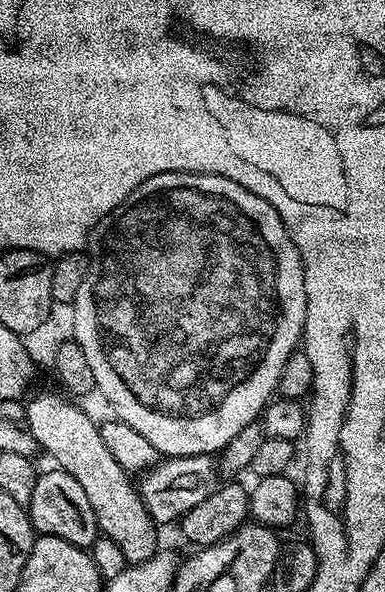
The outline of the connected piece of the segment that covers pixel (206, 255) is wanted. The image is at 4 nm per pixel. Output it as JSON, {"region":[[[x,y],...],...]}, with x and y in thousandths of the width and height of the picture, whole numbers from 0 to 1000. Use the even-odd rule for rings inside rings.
{"region":[[[439,289],[405,299],[384,299],[288,363],[268,367],[234,397],[229,412],[234,453],[208,495],[197,495],[192,524],[192,559],[187,571],[218,590],[252,666],[286,679],[304,706],[317,708],[364,738],[374,738],[410,760],[413,770],[556,769],[623,731],[644,716],[678,703],[691,682],[714,672],[727,630],[761,593],[777,591],[784,557],[795,541],[795,497],[790,495],[790,454],[784,436],[717,353],[665,333],[634,313],[592,306],[569,296],[509,296],[499,289]]]}

